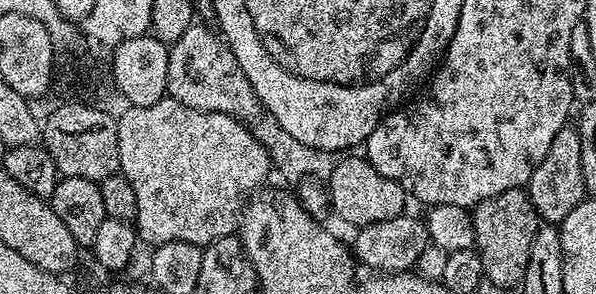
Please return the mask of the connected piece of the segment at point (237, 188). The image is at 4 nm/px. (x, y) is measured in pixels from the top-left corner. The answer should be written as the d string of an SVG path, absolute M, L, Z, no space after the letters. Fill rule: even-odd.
M167 96L158 100L158 104L150 104L150 108L128 106L125 111L116 123L119 173L130 180L130 188L134 188L134 197L138 200L134 225L139 241L149 242L149 247L155 248L182 240L203 248L219 238L233 237L246 205L244 194L259 191L265 185L268 170L270 174L267 145L261 139L259 142L244 127L247 125L231 114L186 108L186 104L178 104L178 100Z

